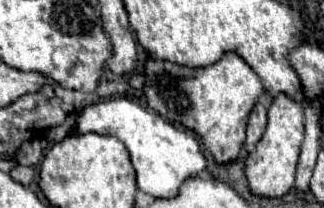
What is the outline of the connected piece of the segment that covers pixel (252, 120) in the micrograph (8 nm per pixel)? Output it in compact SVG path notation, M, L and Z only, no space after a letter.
M255 104L255 108L249 114L249 122L247 122L247 140L245 140L247 152L255 150L255 144L263 136L265 126L267 126L267 110L263 108L263 104Z

